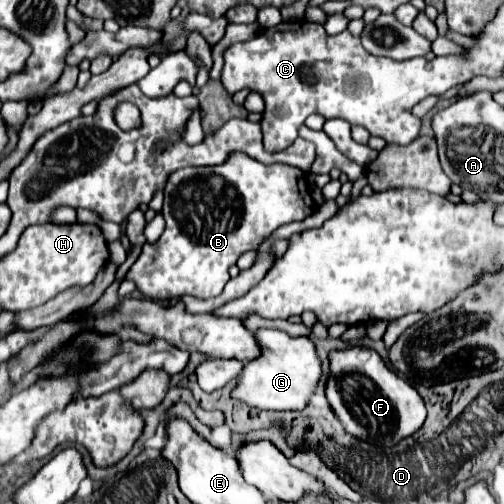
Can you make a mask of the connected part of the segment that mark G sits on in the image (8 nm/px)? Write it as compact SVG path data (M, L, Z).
M257 330L257 336L261 342L261 356L245 364L233 398L263 410L305 410L323 374L315 344L305 336L295 338L283 330Z

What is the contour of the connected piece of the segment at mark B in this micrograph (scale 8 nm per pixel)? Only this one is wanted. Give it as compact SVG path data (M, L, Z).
M233 152L231 158L219 166L177 170L169 176L165 186L165 202L161 210L165 218L165 230L155 244L143 246L137 262L131 266L125 278L135 282L137 292L151 300L169 300L183 294L195 298L215 298L223 292L229 280L229 266L233 266L243 252L255 250L275 228L303 220L311 212L315 212L315 202L311 198L309 182L305 172L295 166L265 166L243 152Z

